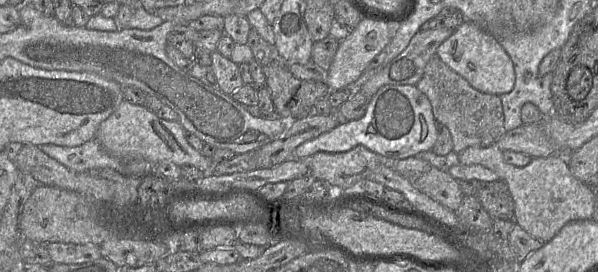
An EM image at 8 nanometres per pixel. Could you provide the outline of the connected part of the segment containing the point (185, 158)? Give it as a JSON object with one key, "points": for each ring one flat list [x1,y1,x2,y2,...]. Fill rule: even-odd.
{"points":[[123,99,99,125,94,138,106,152,121,160,141,159,149,162,172,162,179,166,193,166,203,174,203,177,214,175,213,169,216,164,187,142,185,130,178,120,161,119,144,105,131,104]]}

